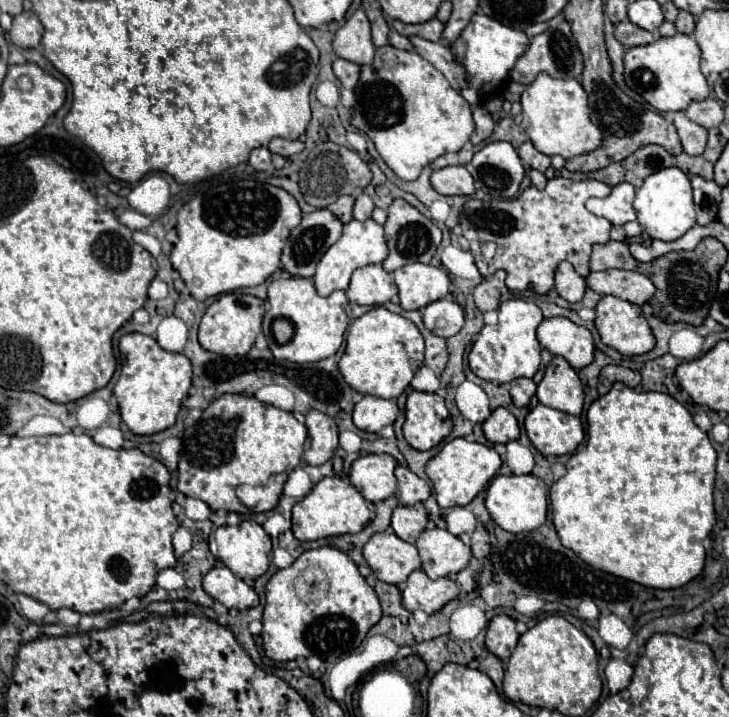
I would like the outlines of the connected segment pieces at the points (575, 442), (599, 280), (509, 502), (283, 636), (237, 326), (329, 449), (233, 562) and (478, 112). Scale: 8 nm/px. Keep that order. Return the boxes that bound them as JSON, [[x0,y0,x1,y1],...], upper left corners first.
[[525,404,583,456],[585,270,655,306],[485,474,547,532],[263,546,381,662],[199,292,265,356],[303,410,338,466],[208,520,272,578],[471,106,495,144]]

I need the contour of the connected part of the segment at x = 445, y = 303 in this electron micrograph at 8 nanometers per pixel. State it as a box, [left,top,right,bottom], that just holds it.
[423,298,463,338]

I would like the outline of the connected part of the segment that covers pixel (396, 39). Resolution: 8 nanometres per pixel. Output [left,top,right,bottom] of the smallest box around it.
[389,30,415,52]

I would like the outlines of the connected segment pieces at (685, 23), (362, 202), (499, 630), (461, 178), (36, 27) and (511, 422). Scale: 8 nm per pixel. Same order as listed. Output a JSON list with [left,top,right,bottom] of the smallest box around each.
[[675,10,695,34],[353,192,375,222],[485,614,519,660],[431,166,476,196],[9,12,43,48],[483,408,519,444]]

